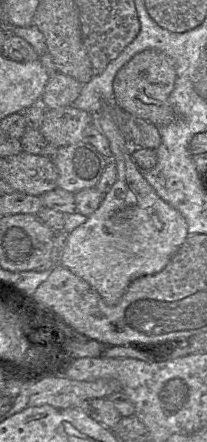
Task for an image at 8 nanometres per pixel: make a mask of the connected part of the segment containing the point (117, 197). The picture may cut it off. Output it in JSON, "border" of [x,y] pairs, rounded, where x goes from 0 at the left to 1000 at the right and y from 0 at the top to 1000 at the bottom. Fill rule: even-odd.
{"border":[[[493,247],[459,262],[459,281],[522,317],[536,364],[560,376],[565,403],[531,430],[502,439],[478,468],[420,491],[401,507],[319,532],[285,597],[425,638],[517,690],[546,692],[580,681],[643,633],[787,611],[913,529],[884,486],[783,452],[686,398],[681,385],[633,355],[633,328],[614,310],[580,299],[522,253]]]}

